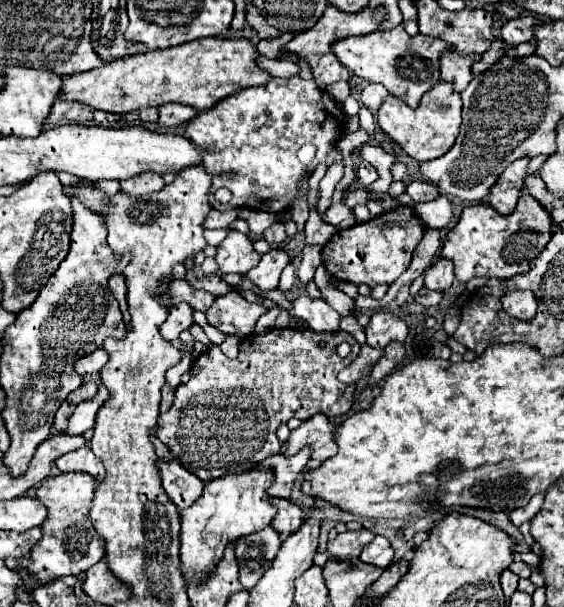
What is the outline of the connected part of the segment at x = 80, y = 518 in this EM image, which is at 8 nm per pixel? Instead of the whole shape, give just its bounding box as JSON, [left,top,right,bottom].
[26,474,104,586]

